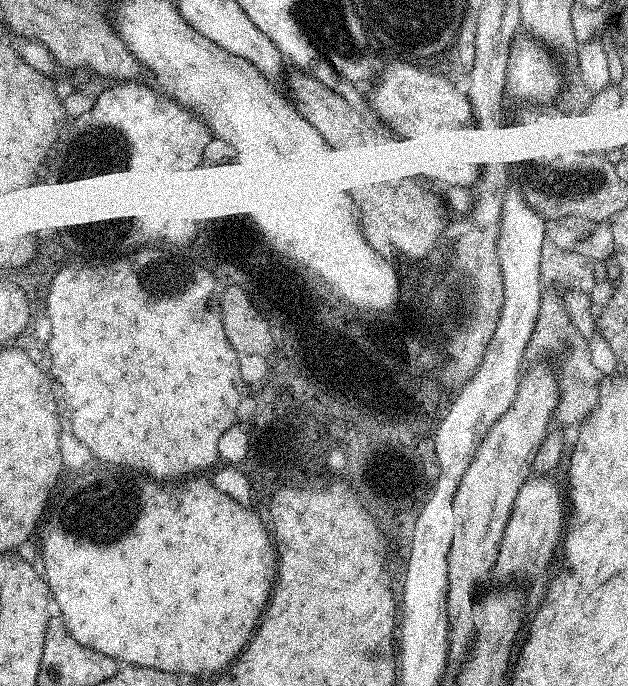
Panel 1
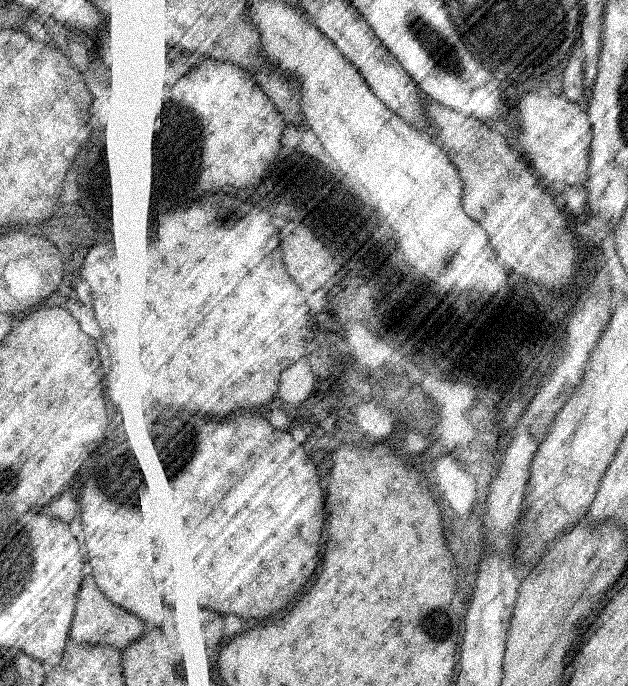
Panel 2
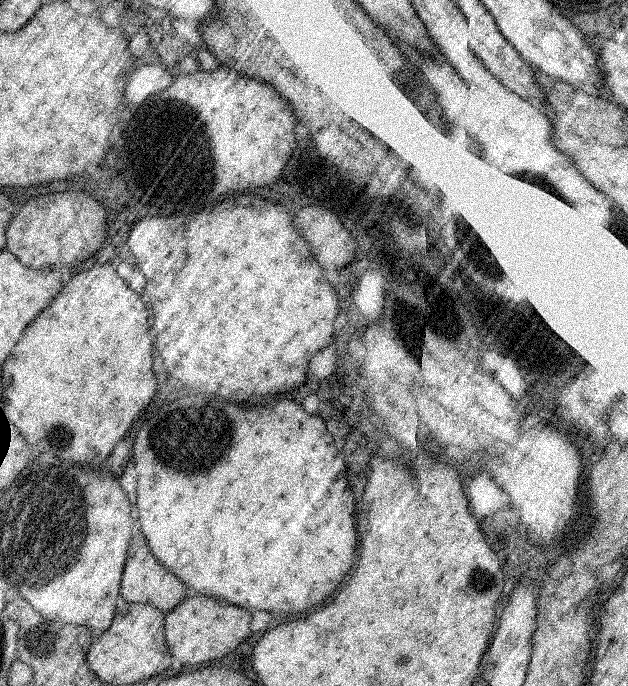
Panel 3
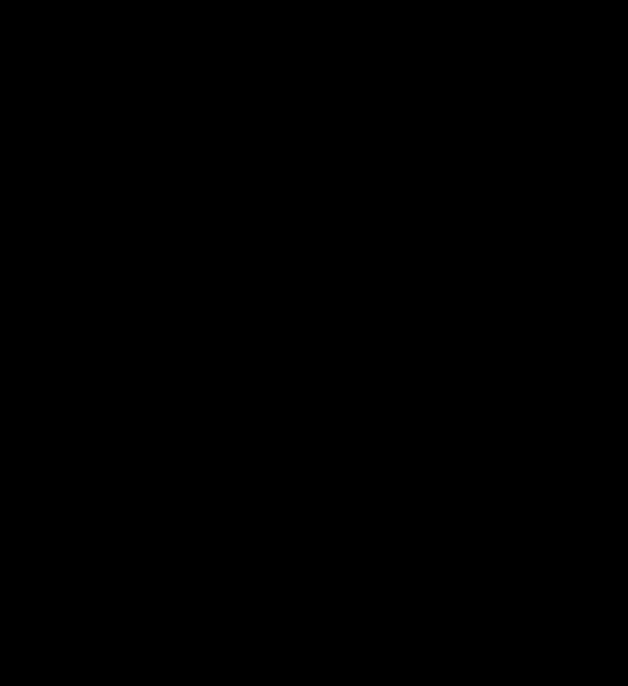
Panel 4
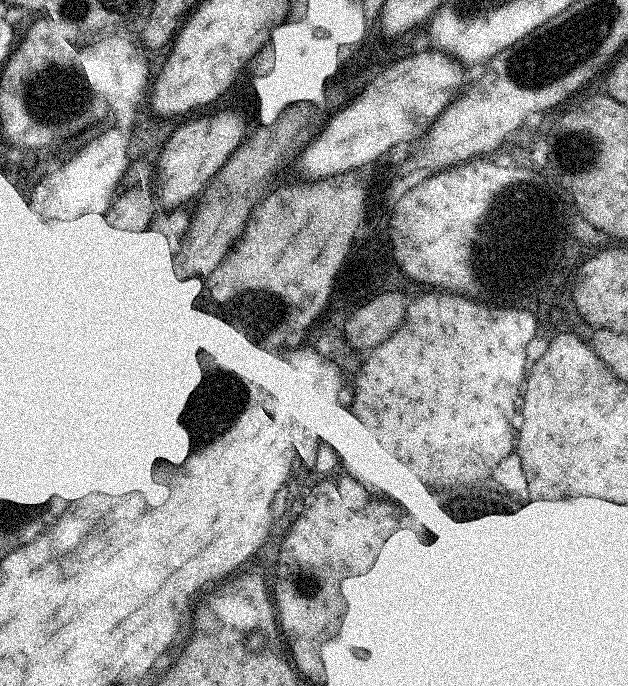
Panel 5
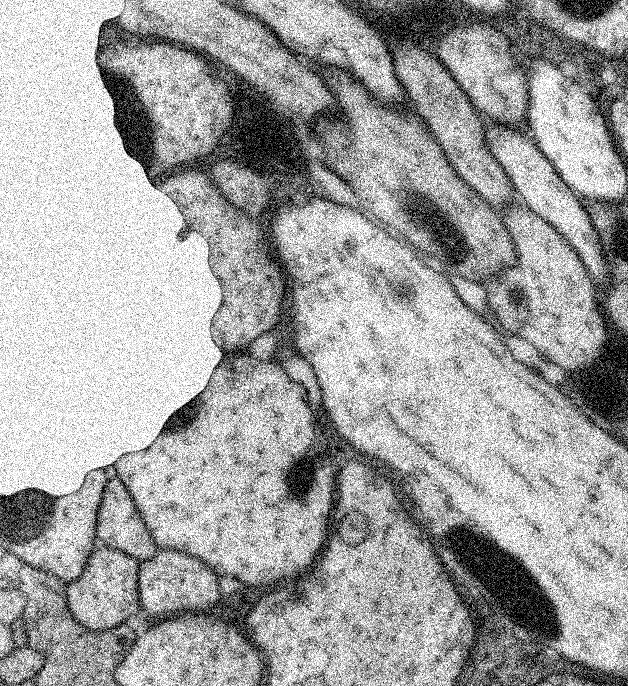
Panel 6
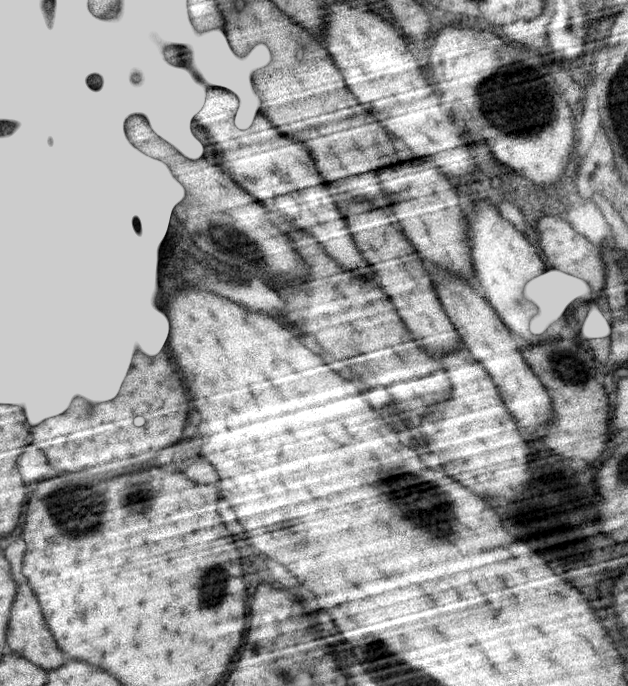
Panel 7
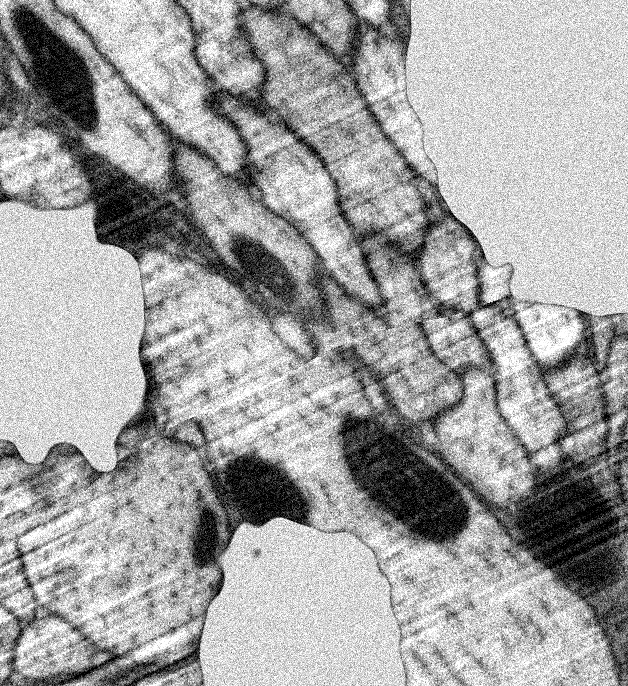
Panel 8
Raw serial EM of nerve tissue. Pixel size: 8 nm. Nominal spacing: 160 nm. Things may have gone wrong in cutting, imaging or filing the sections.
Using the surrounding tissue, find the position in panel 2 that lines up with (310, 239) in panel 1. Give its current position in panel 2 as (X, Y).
(393, 186)

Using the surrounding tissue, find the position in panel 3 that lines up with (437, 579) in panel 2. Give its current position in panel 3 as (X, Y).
(468, 531)

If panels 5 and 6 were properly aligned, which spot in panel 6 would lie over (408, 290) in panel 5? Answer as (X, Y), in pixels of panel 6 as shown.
(231, 163)

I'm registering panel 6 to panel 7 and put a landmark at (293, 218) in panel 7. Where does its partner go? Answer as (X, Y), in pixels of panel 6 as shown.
(379, 107)

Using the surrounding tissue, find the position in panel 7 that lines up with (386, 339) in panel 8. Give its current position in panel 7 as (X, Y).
(387, 363)

